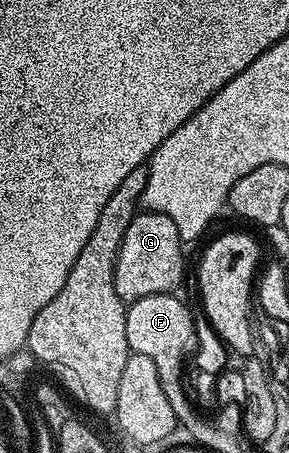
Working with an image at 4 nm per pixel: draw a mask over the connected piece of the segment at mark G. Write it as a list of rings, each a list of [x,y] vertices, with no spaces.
[[[139,211],[132,218],[132,226],[128,226],[118,248],[118,261],[114,267],[116,294],[120,294],[123,302],[133,302],[148,298],[148,294],[173,293],[186,272],[182,248],[184,242],[176,230],[176,222],[172,222],[168,214]]]

